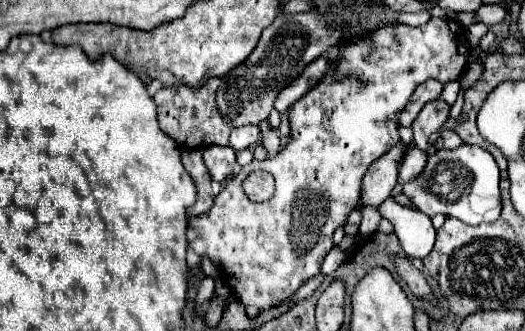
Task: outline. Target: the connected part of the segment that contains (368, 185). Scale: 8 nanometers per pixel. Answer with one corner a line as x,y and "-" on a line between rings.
394,146
388,154
378,158
362,178
362,192
360,204
362,206
380,206
396,186
396,166
402,158
406,146

